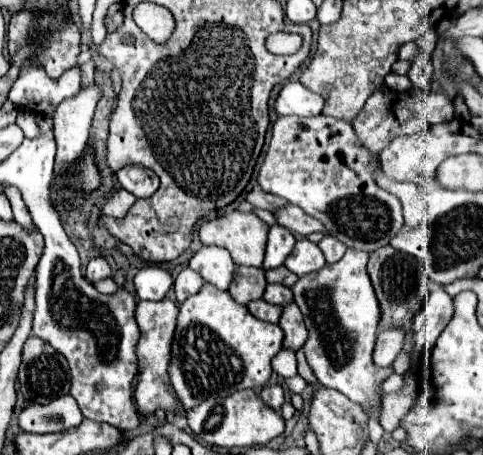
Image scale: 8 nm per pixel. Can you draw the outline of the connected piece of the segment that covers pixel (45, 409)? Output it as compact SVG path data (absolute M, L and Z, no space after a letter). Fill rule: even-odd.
M64 395L48 405L30 405L20 413L20 427L28 433L58 433L82 423L76 399Z

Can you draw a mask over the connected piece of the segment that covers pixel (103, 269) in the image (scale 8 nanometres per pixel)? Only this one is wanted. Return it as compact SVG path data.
M104 257L92 259L92 261L88 263L88 267L86 267L86 279L94 285L96 281L106 279L106 277L112 277L112 269L110 269L108 261L106 261Z

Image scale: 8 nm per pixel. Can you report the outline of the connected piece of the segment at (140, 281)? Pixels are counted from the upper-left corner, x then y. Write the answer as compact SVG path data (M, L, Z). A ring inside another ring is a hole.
M144 267L134 277L138 297L148 301L160 301L162 297L166 297L172 283L172 275L162 267Z

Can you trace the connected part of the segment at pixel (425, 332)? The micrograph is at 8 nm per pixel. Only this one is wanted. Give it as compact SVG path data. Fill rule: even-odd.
M432 287L424 309L412 321L414 351L428 355L432 351L436 339L440 337L440 333L450 323L452 315L454 315L452 297L446 291L442 291L440 287Z

